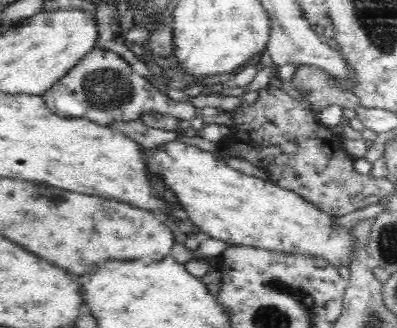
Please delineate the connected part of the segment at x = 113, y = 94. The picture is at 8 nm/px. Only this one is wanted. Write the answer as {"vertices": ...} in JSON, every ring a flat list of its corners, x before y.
{"vertices":[[94,47,74,68,68,70,64,76,60,77,46,92,41,95,48,107,54,114,61,117,70,117,74,119,88,119,92,123,98,123,103,127,112,127,113,122,129,120,138,120,142,114,149,112,158,112,160,114,170,114,178,119,190,120,198,108,192,106,190,102,174,102,168,98,168,95,160,94,148,78,144,80,142,76,134,74,134,70,124,62,124,57,112,49,102,49]]}

